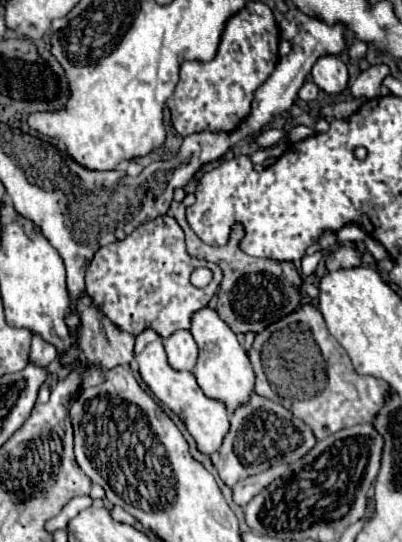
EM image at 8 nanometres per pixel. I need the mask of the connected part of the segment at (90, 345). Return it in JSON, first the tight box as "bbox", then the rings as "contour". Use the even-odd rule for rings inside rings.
{"bbox":[77,296,135,370],"contour":[[[89,296],[77,302],[81,314],[81,350],[91,366],[111,370],[115,366],[129,366],[133,362],[135,336],[115,328],[97,308],[91,306]]]}

